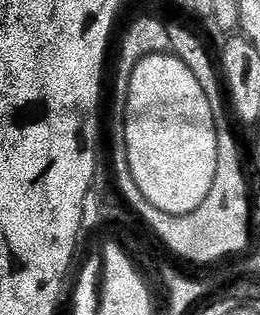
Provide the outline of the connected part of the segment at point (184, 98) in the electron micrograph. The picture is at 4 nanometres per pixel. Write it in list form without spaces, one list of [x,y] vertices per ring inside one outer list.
[[[154,52],[136,66],[128,86],[126,103],[126,153],[128,166],[140,194],[148,198],[150,207],[169,216],[183,216],[198,211],[200,202],[208,198],[216,178],[218,157],[218,127],[208,106],[208,94],[196,82],[196,74],[180,62],[180,58],[165,52]]]

